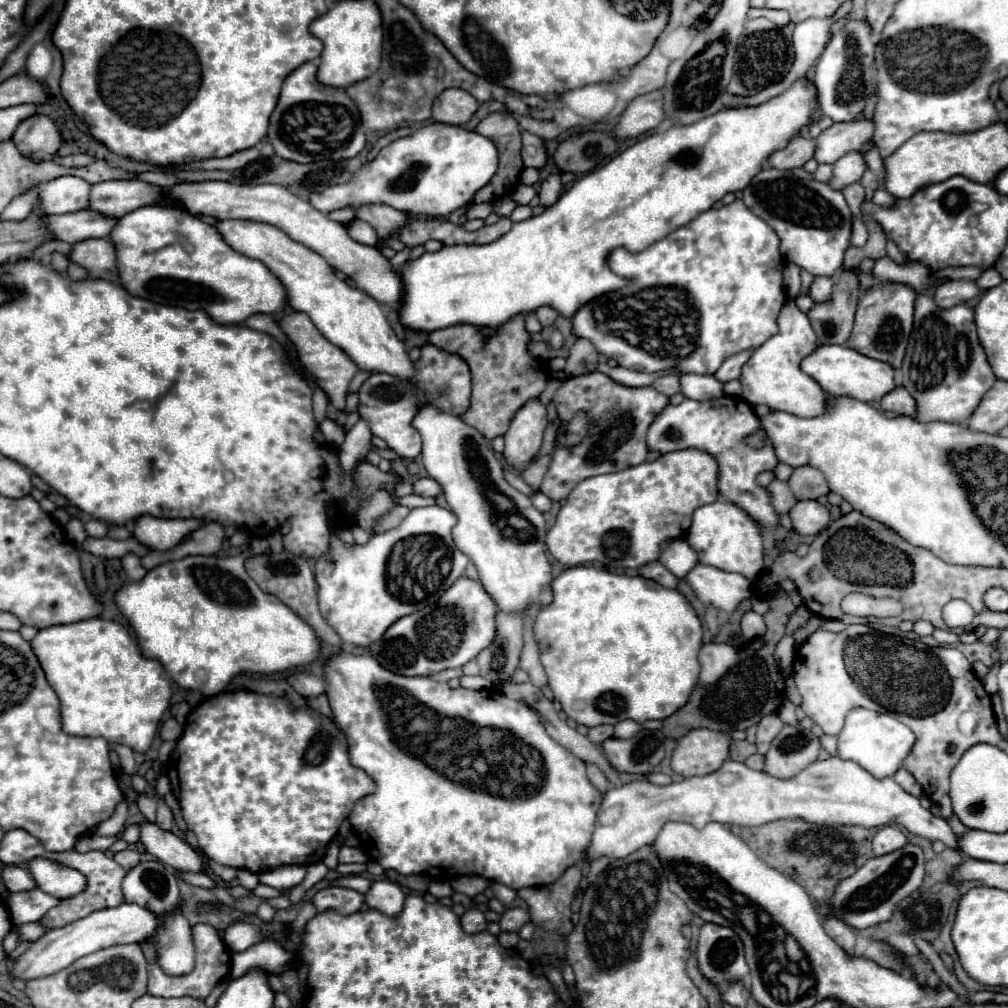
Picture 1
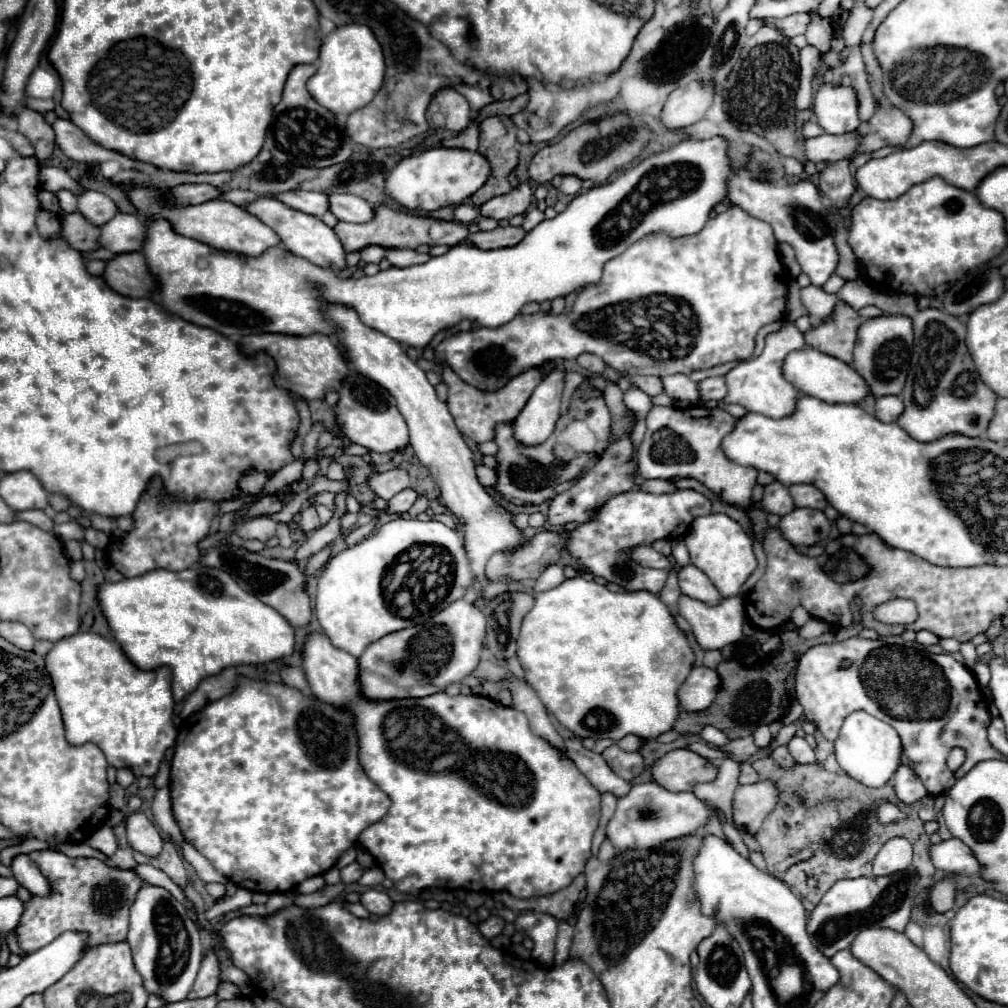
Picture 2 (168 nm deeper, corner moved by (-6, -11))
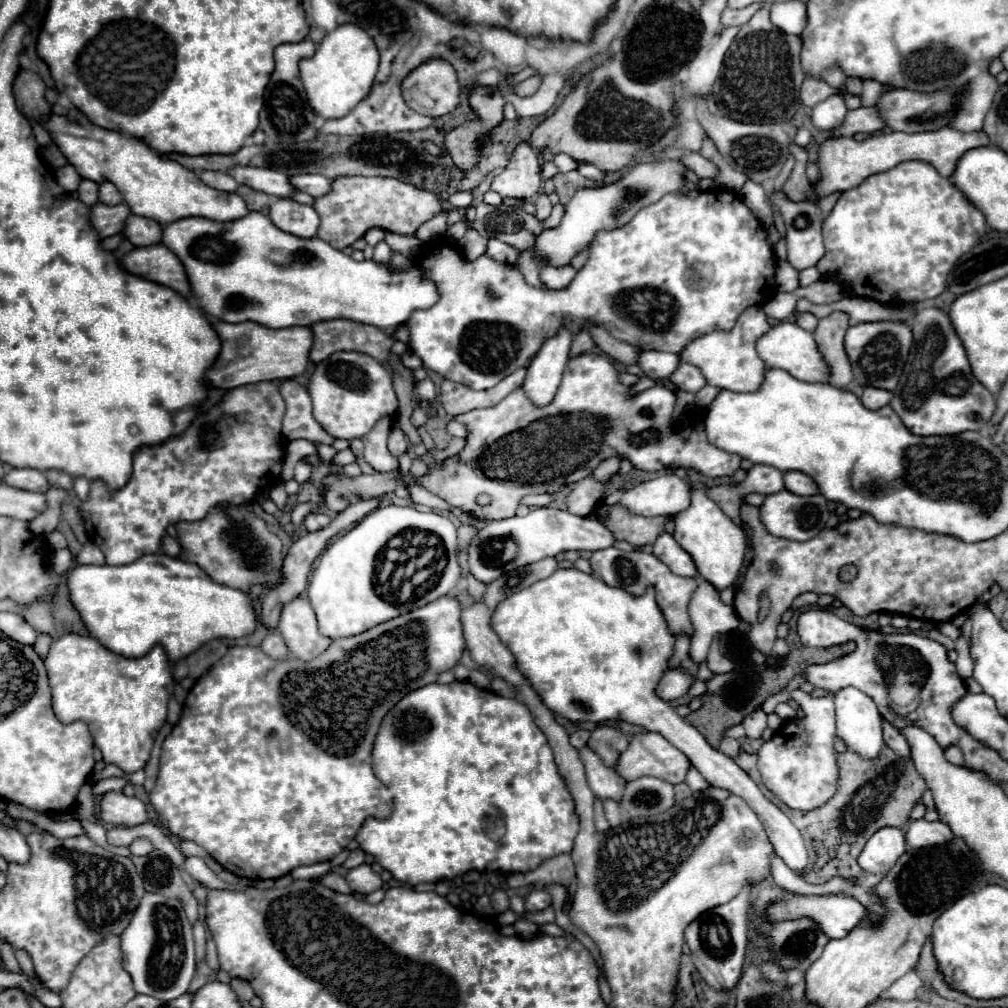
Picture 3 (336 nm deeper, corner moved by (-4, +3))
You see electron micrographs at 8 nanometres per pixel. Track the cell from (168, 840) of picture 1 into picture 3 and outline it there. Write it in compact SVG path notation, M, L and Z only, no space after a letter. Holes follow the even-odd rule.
M107 792L99 800L101 818L105 822L123 824L123 826L139 826L147 822L147 808L145 804L135 796L125 796L123 792Z

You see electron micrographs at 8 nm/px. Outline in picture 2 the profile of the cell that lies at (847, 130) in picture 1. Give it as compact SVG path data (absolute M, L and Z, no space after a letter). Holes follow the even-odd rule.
M881 104L871 120L861 122L857 132L863 136L857 152L875 152L883 146L903 146L913 132L913 122L899 108Z

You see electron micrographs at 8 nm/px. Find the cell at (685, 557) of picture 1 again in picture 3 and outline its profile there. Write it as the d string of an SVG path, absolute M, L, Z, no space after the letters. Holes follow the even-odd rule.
M535 508L531 510L527 516L511 516L511 518L503 518L503 520L497 520L497 522L491 522L487 524L485 528L479 530L479 534L473 538L471 546L469 546L469 570L471 574L489 584L491 580L495 580L497 576L495 574L505 574L505 572L511 572L515 568L521 568L521 566L527 566L527 564L533 564L533 562L539 562L543 558L549 558L549 556L557 556L561 552L567 552L567 550L589 550L589 552L595 552L595 550L603 550L603 548L609 548L609 546L615 546L617 538L615 534L605 528L599 520L591 520L591 518L581 518L581 516L575 516L567 510L559 510L559 508ZM511 538L515 544L517 544L517 554L511 562L499 566L497 570L485 560L485 546L491 542L491 540L507 540Z

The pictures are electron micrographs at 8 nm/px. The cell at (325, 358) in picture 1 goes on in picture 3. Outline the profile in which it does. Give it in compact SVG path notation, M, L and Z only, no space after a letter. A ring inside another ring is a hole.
M217 322L213 326L221 338L221 352L207 372L207 380L223 390L233 390L243 384L263 380L287 380L301 376L309 364L309 352L313 348L313 330L307 326L293 326L283 330L265 328L255 322Z

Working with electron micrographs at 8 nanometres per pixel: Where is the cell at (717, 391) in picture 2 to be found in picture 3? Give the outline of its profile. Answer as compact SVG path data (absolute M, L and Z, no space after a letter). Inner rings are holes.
M681 364L681 368L677 368L677 372L673 372L673 376L669 376L671 382L675 382L681 390L685 392L699 392L703 386L707 386L705 376L701 374L701 370L693 364Z

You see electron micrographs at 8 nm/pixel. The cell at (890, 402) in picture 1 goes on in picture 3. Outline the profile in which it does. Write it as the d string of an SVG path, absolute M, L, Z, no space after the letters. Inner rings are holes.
M867 386L863 390L863 404L865 408L869 410L877 410L877 408L883 408L891 402L893 398L893 392L889 390L881 390L881 388L873 388L873 386Z

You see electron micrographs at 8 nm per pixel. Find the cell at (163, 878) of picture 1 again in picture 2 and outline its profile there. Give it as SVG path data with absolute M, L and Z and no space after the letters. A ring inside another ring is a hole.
M145 884L139 890L131 906L127 942L133 950L135 968L139 970L143 986L149 994L159 996L165 1002L179 1002L187 998L203 960L203 948L197 926L169 890L151 884Z

